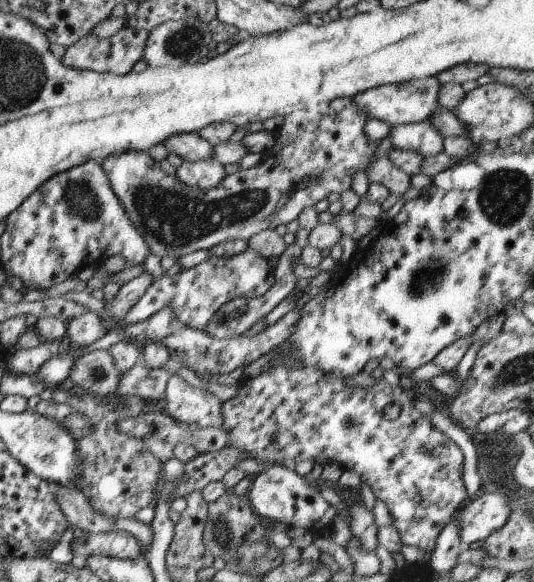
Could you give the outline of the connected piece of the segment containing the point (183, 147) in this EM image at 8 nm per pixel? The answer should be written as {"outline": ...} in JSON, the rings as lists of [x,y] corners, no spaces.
{"outline":[[[177,133],[163,141],[167,153],[185,161],[203,161],[214,157],[212,147],[197,133]]]}

